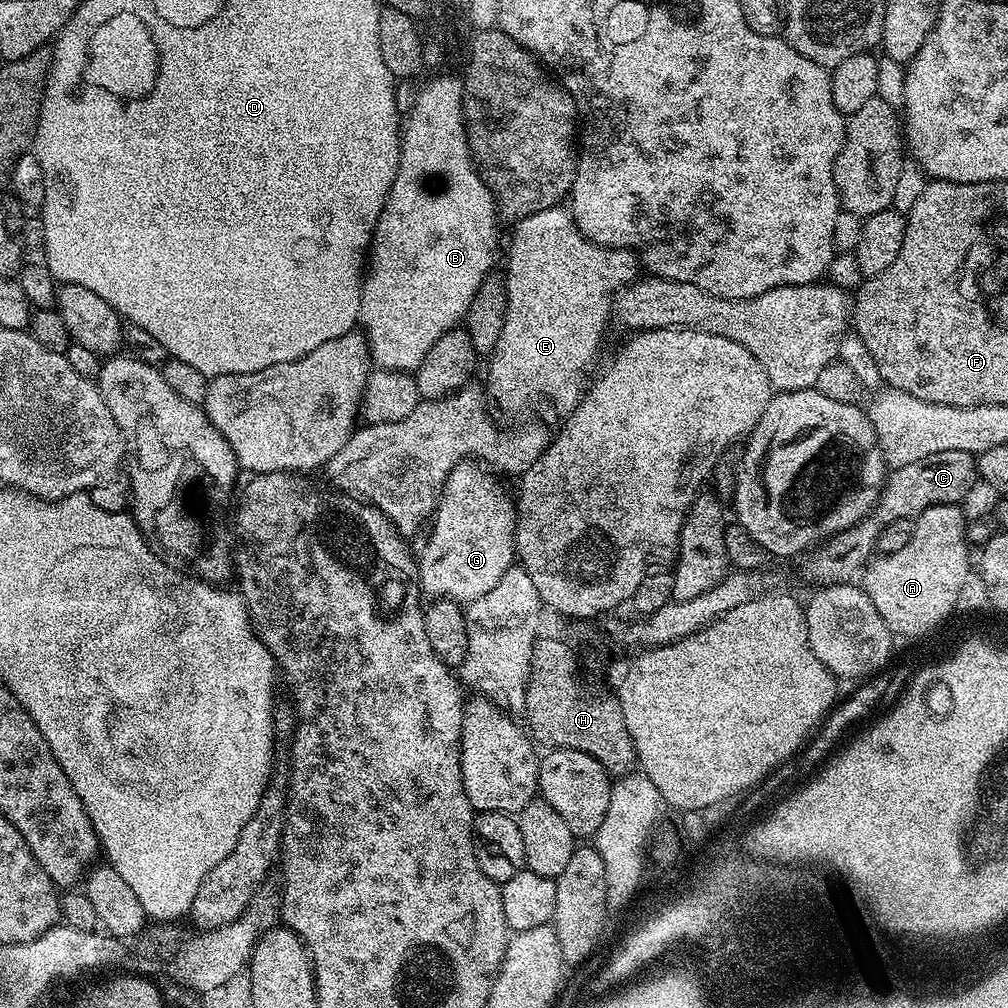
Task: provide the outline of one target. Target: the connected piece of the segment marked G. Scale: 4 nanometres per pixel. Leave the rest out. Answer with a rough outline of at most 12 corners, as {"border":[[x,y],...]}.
{"border":[[487,467],[446,478],[425,597],[467,606],[513,567],[516,505]]}

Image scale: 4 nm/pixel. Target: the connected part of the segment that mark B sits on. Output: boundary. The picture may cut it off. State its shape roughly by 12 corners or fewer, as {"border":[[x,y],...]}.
{"border":[[464,81],[421,87],[359,327],[415,373],[496,264]]}

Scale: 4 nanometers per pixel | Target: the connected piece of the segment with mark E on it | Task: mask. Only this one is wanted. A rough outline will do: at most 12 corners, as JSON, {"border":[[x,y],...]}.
{"border":[[567,207],[515,221],[500,412],[580,404],[638,257]]}

